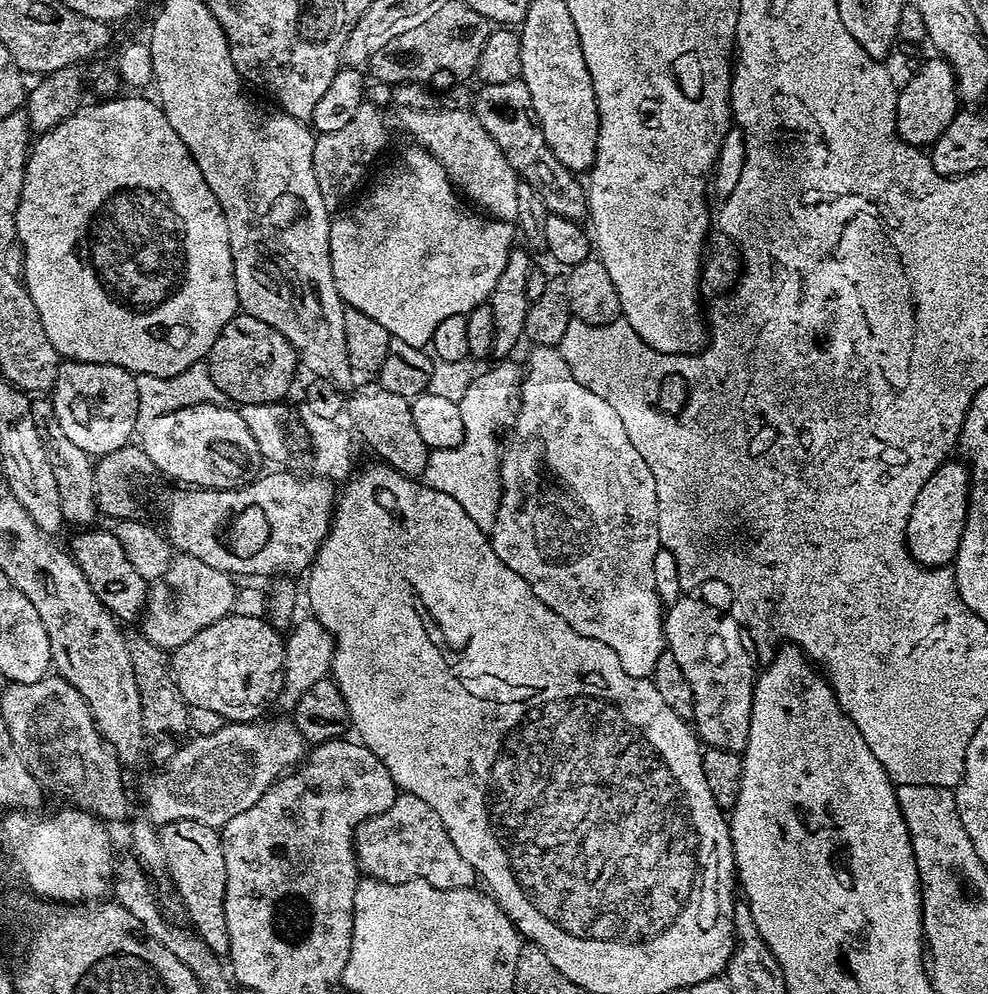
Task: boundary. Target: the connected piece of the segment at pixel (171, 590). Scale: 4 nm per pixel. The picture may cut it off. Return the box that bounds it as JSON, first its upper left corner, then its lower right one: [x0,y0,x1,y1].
[142,555,237,650]

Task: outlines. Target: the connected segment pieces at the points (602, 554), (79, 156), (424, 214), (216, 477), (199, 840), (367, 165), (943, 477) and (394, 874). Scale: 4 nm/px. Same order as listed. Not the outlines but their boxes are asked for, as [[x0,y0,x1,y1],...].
[[490,346,666,677],[16,95,238,378],[330,146,514,348],[142,403,262,489],[159,821,230,958],[314,102,388,210],[908,459,970,568],[356,794,478,890]]

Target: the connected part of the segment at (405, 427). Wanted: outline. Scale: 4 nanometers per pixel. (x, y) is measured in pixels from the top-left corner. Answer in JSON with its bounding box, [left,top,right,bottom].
[346,382,430,478]

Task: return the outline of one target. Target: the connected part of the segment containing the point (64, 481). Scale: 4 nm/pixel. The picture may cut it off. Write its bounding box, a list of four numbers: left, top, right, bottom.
[32,398,97,526]

